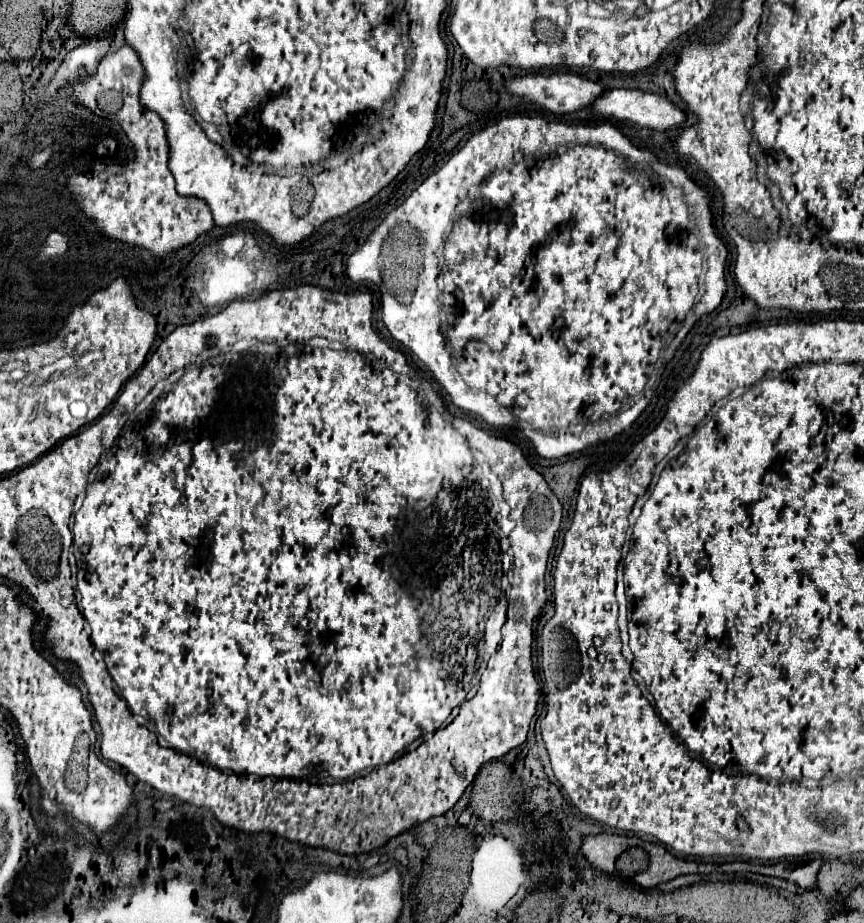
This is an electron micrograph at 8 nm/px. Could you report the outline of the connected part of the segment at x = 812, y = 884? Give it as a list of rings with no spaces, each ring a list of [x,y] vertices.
[[[810,860],[796,868],[796,886],[814,890],[816,888],[816,874],[820,870],[820,860]]]

